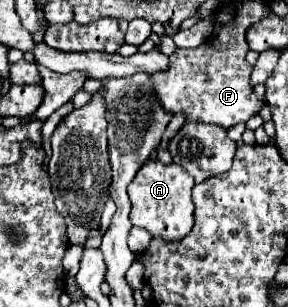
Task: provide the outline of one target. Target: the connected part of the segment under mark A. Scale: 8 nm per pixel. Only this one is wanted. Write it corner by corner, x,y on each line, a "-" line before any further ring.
147,160
143,168
137,172
135,180
129,184
129,198
131,198
131,224
145,228
151,236
163,238
165,242
179,242
183,240
193,224
193,200
191,200
191,188
193,178
179,168
177,164
161,164
159,160

